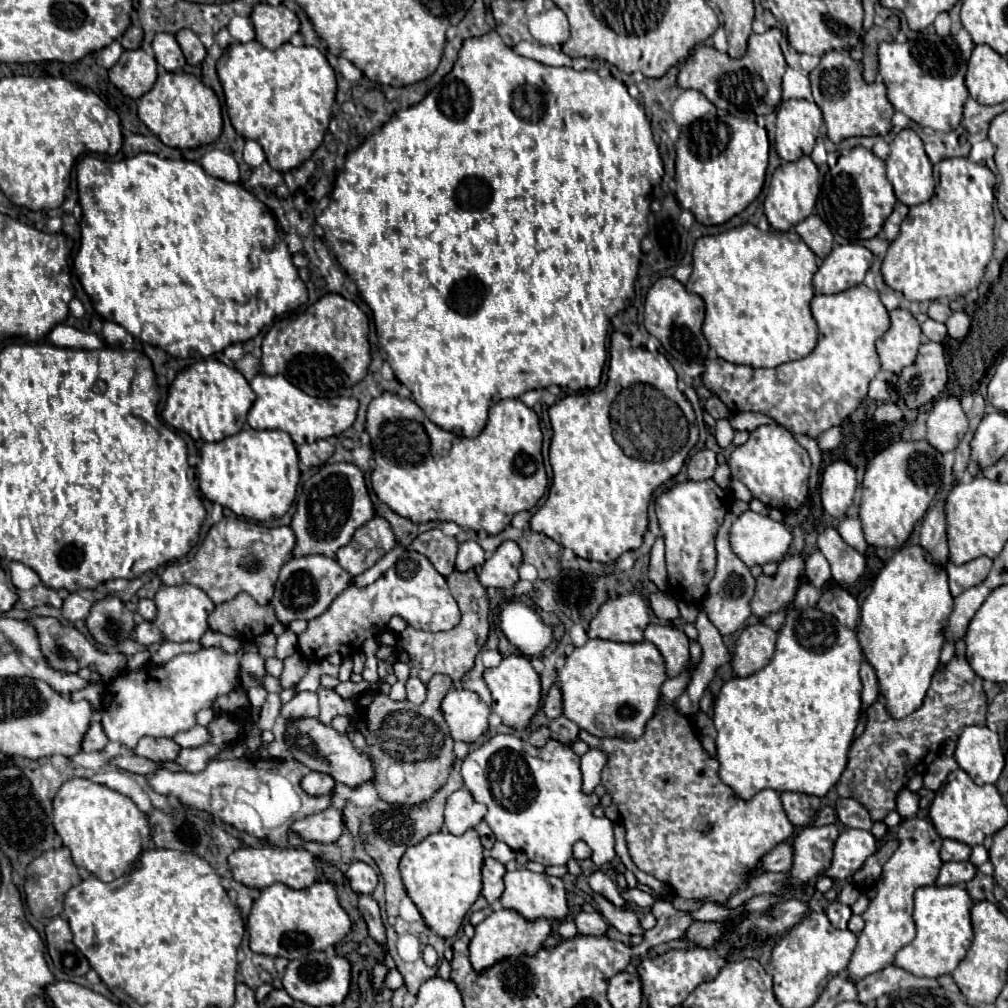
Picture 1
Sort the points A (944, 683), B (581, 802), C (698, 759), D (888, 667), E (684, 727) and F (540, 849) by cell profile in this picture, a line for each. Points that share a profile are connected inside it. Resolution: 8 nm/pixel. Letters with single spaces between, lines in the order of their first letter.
A
B F
C E
D

